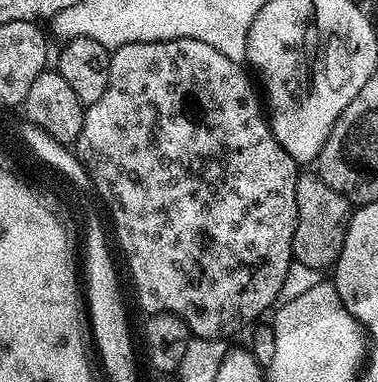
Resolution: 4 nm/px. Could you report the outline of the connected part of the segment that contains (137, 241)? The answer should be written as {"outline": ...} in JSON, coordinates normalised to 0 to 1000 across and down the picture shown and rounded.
{"outline":[[[519,99],[349,110],[304,126],[291,149],[286,236],[265,246],[251,272],[228,283],[222,330],[201,380],[201,406],[238,458],[251,497],[283,537],[294,534],[286,565],[291,560],[302,573],[302,607],[312,615],[312,639],[323,647],[325,665],[333,668],[333,691],[354,730],[354,764],[365,772],[368,801],[386,822],[452,817],[497,851],[513,880],[563,890],[608,885],[616,869],[635,866],[648,848],[669,851],[693,832],[680,827],[698,825],[704,814],[712,819],[728,804],[725,783],[743,770],[746,751],[757,743],[757,720],[778,681],[778,594],[788,558],[783,476],[794,458],[794,432],[770,414],[762,393],[751,393],[751,382],[741,382],[741,372],[730,372],[685,233],[664,191],[640,175],[632,160],[593,152],[582,131],[569,131],[550,120],[550,110],[529,110]]]}

